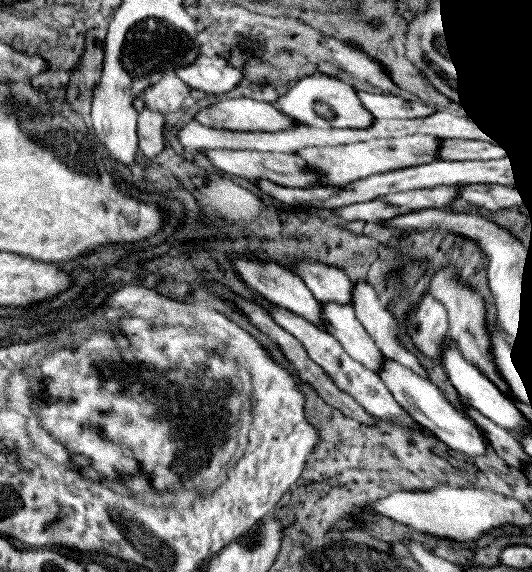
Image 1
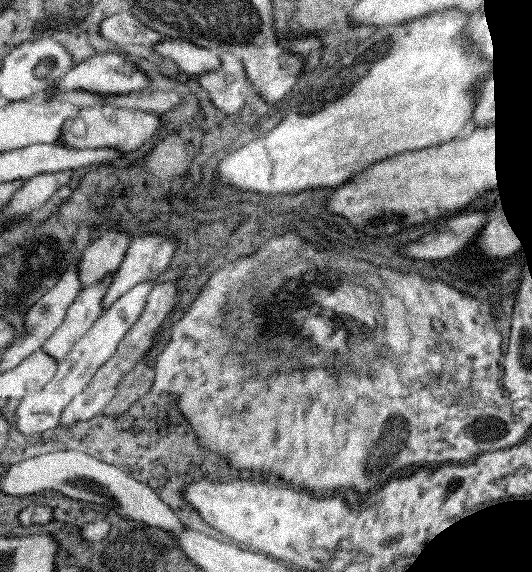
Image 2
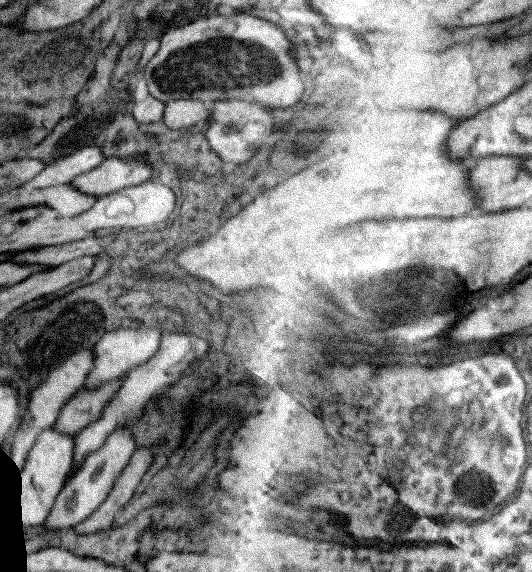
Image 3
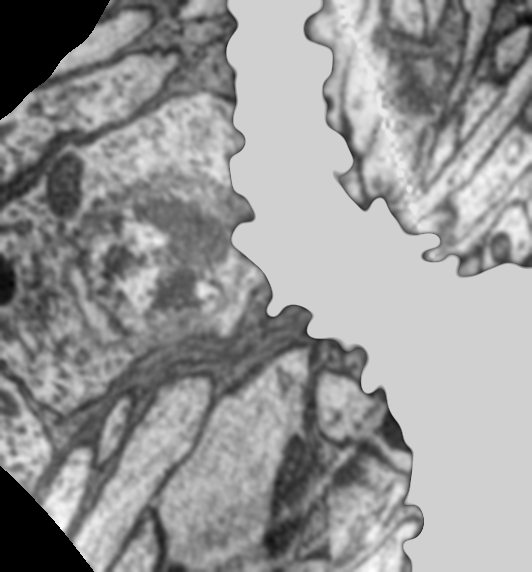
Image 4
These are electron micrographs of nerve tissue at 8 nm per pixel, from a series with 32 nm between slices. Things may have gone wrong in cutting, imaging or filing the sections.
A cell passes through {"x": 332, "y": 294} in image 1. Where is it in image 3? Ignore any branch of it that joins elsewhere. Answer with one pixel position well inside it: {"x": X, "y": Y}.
{"x": 127, "y": 346}

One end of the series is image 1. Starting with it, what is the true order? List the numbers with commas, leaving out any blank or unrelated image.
1, 4, 2, 3

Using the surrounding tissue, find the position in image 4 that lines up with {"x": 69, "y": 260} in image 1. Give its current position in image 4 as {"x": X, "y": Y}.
{"x": 219, "y": 402}

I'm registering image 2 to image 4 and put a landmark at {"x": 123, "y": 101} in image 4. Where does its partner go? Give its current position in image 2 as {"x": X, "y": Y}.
{"x": 281, "y": 511}

